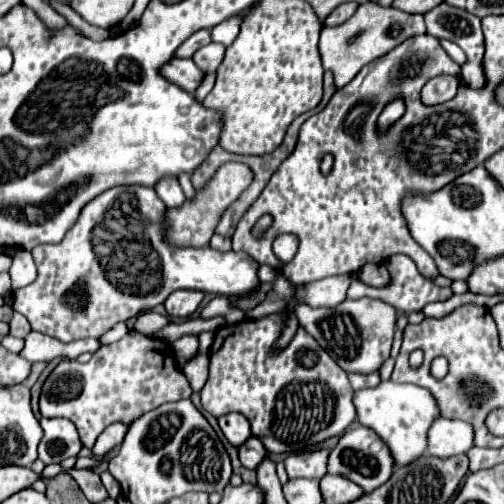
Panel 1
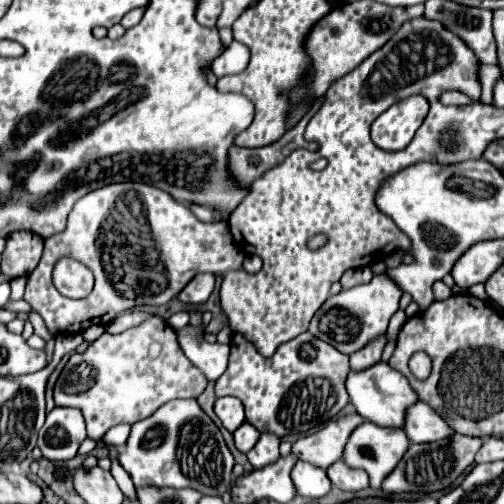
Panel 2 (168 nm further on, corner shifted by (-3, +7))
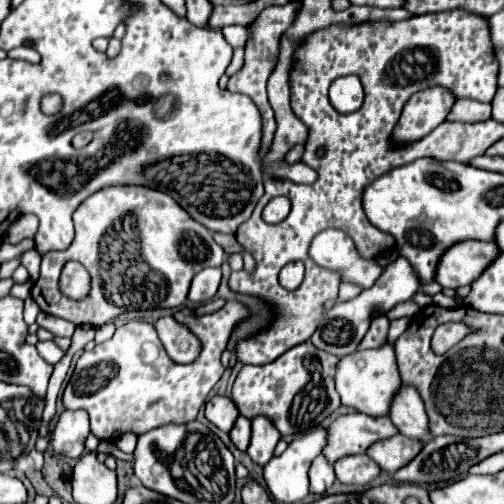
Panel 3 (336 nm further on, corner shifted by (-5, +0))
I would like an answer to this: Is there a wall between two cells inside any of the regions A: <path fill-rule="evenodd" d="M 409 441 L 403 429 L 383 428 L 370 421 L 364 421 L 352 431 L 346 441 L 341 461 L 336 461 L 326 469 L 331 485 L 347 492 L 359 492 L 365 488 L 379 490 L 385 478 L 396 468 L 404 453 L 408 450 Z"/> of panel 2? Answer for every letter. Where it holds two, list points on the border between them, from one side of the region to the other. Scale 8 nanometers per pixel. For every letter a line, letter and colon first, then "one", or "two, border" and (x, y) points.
A: two, border (340, 461), (349, 467), (362, 470), (368, 477), (369, 485)

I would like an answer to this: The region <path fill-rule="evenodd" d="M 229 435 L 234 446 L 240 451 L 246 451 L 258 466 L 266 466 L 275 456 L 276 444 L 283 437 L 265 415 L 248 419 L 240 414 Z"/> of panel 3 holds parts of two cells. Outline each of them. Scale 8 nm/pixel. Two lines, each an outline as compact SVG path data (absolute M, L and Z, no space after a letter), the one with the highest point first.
M239 414L229 435L237 449L246 451L251 439L251 419Z
M257 415L251 419L251 439L246 452L258 466L266 466L275 456L276 444L282 437L271 419Z

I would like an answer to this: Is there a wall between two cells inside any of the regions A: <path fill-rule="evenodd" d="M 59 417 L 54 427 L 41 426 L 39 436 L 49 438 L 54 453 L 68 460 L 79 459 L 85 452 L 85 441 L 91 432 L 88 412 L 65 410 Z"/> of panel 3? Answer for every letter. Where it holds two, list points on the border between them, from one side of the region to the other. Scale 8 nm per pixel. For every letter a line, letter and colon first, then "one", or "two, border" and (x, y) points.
A: one

